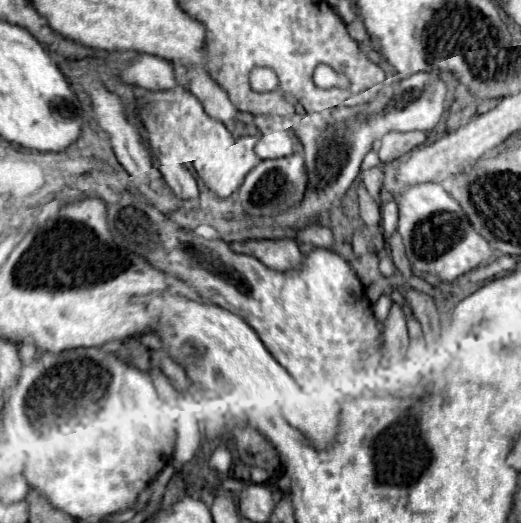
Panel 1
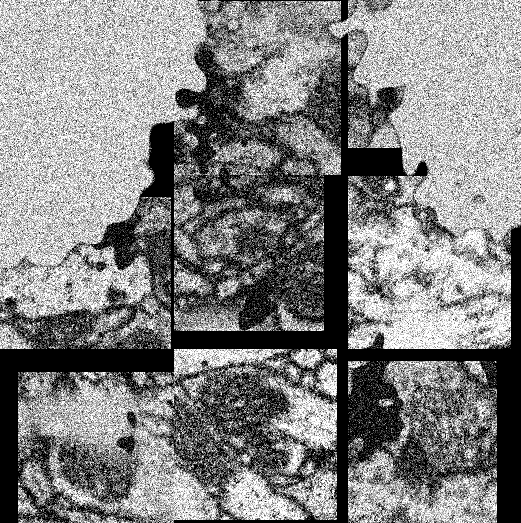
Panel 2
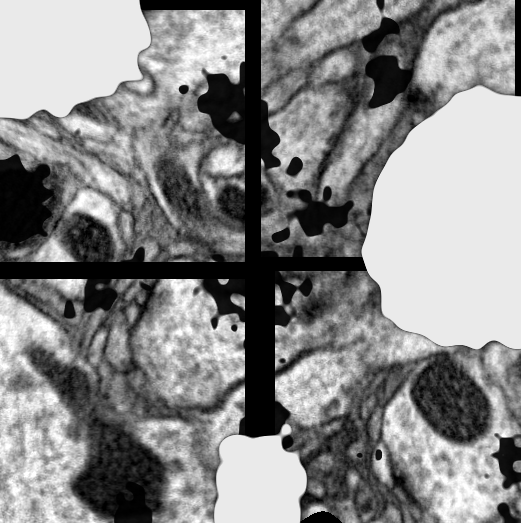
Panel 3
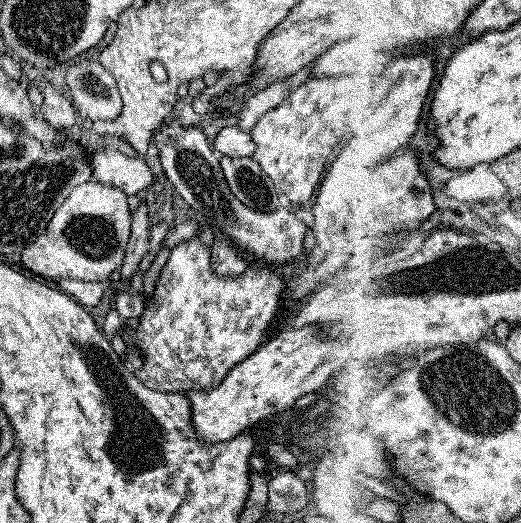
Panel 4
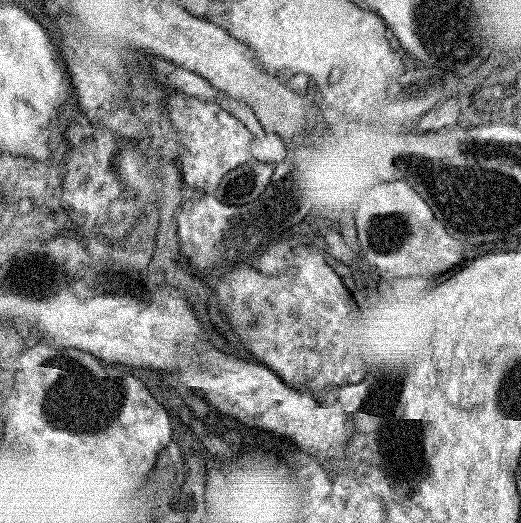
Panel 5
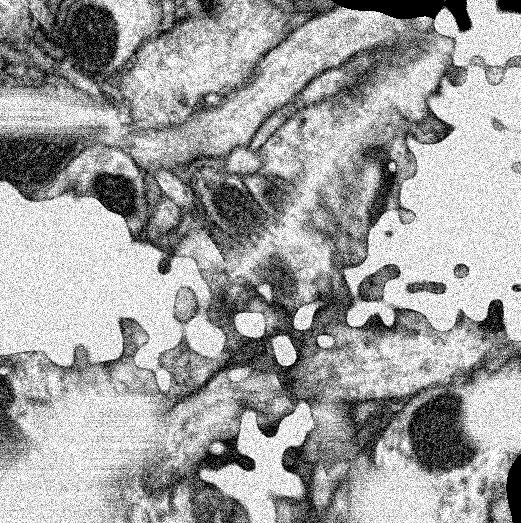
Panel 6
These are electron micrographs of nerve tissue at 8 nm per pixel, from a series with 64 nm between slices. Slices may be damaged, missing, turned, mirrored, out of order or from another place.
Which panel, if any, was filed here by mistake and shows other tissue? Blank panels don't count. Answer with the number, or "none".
2

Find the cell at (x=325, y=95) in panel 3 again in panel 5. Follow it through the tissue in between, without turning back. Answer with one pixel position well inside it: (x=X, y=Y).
(x=214, y=141)

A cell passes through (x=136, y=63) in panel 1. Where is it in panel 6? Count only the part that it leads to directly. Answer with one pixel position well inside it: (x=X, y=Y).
(x=324, y=86)

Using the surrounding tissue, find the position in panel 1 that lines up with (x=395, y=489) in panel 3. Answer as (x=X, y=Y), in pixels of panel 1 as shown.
(x=172, y=469)

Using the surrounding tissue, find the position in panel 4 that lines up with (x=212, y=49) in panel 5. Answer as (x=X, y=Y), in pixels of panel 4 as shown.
(x=308, y=24)

